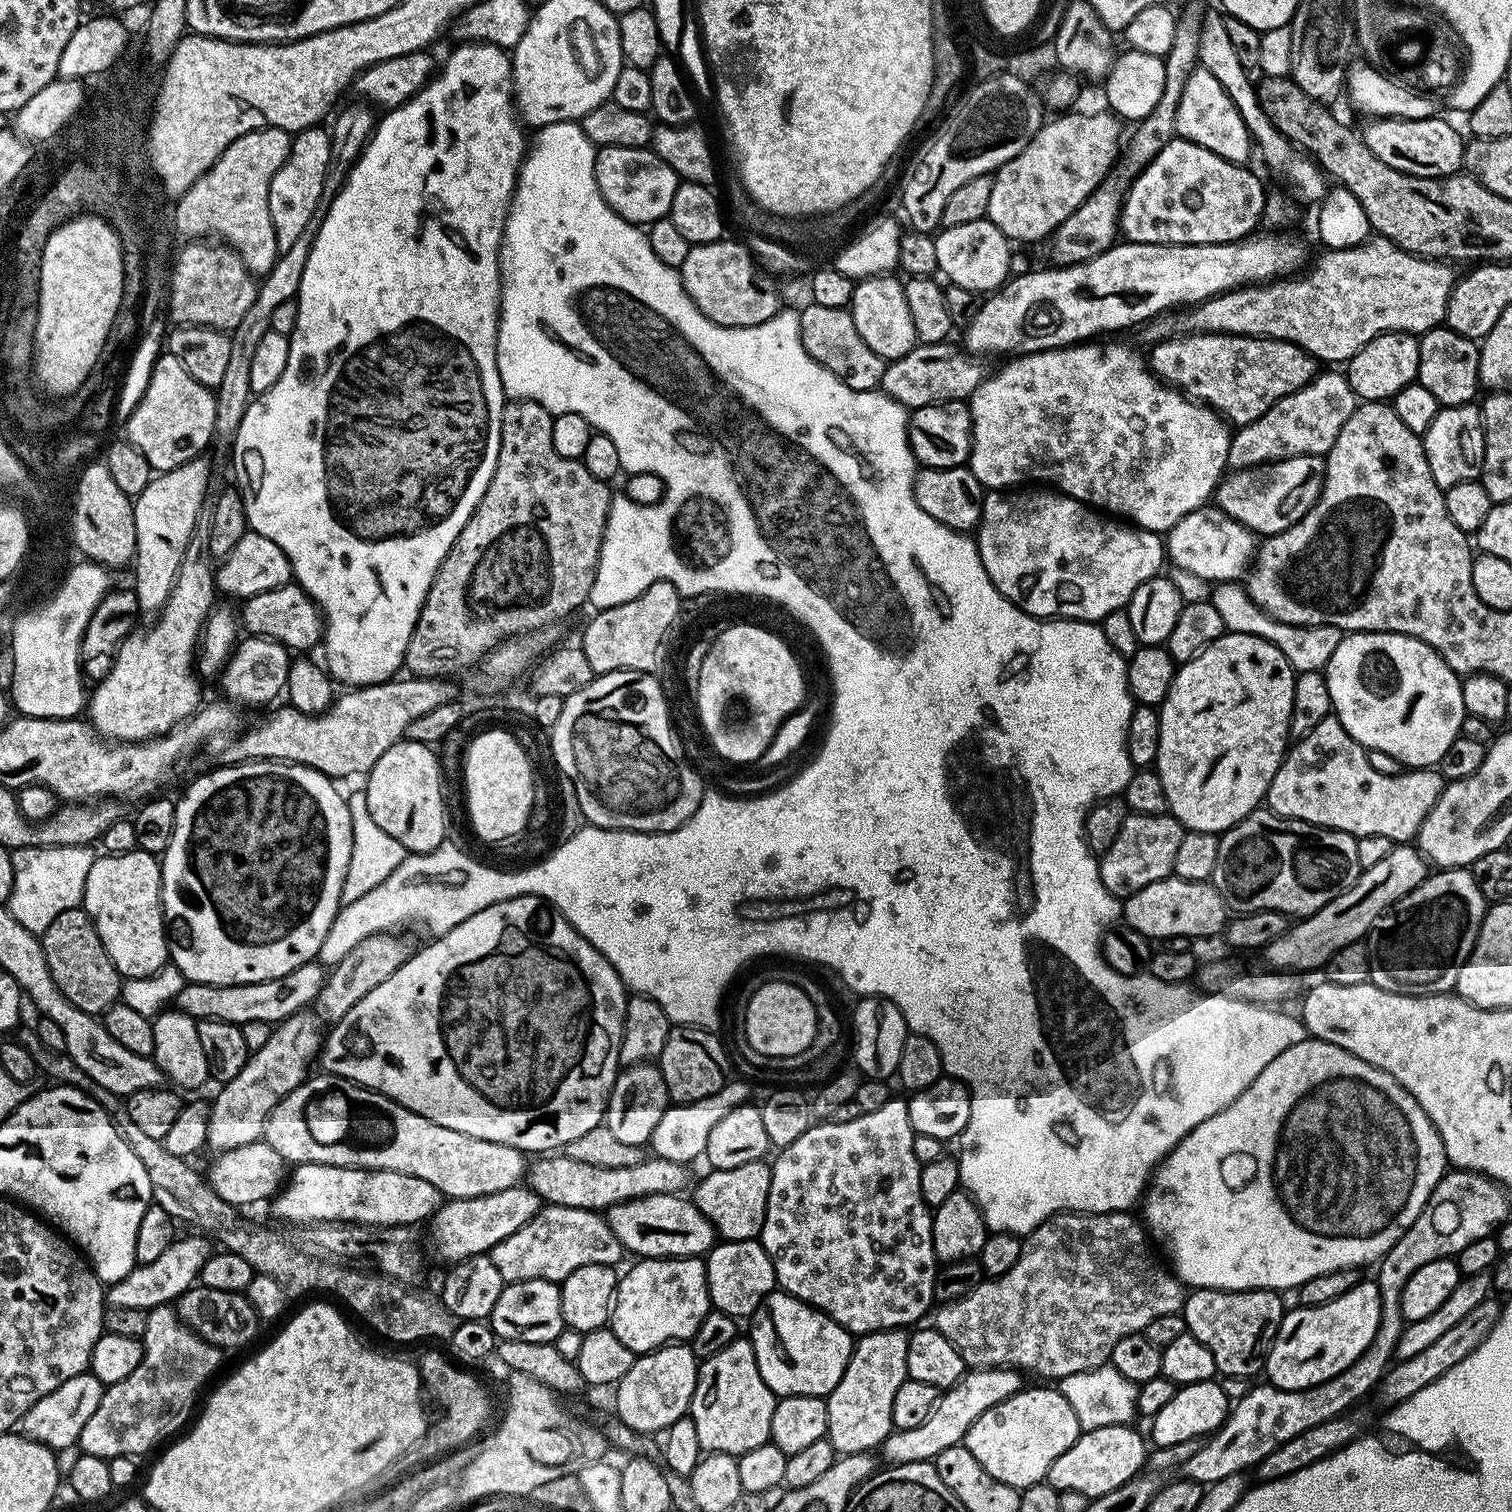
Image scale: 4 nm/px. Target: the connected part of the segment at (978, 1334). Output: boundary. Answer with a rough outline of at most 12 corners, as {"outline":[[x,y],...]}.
{"outline":[[1061,1212],[934,1326],[974,1368],[1105,1367],[1185,1285],[1128,1212]]}

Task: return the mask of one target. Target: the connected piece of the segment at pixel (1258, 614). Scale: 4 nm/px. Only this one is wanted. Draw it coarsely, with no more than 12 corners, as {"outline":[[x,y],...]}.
{"outline":[[1234,582],[1211,602],[1227,631],[1270,641],[1298,674],[1325,669],[1344,637],[1266,615]]}

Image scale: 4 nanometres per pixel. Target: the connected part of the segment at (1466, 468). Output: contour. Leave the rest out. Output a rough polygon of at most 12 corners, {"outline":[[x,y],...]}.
{"outline":[[1475,403],[1441,407],[1422,439],[1434,482],[1481,479]]}

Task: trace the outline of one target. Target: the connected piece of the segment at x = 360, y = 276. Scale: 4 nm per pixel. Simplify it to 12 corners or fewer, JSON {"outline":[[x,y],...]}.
{"outline":[[512,62],[375,121],[231,441],[344,686],[498,462]]}

